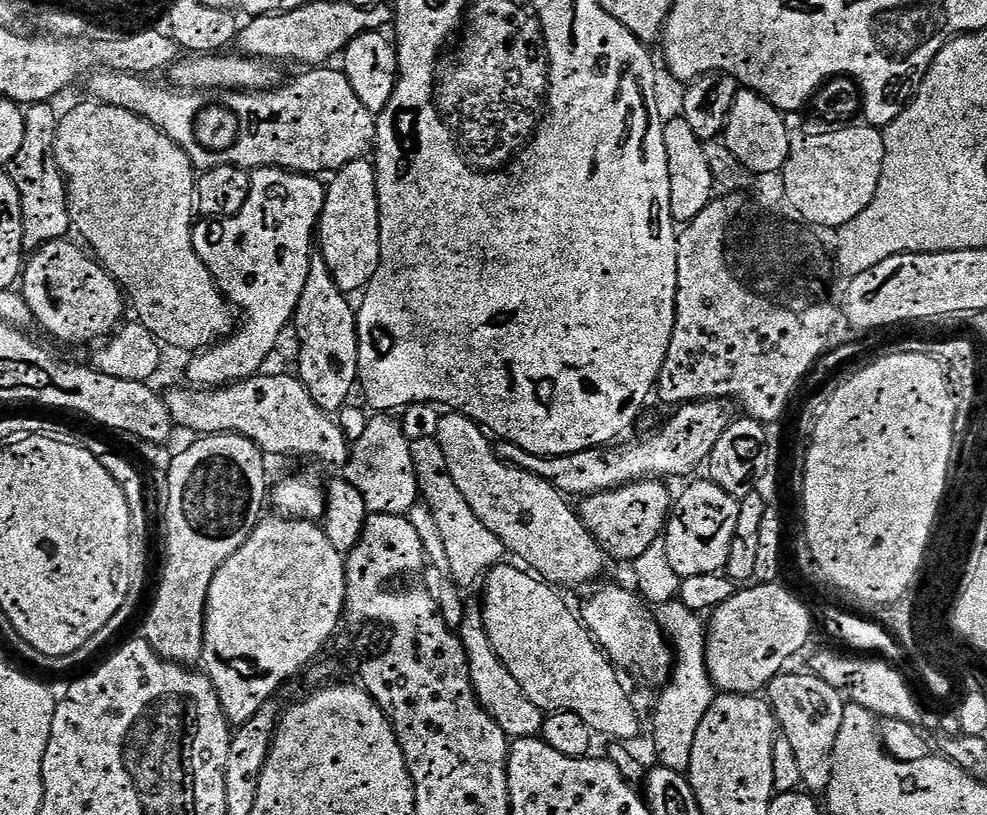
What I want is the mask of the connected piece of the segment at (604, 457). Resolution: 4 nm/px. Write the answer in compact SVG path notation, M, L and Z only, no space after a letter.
M719 400L686 402L681 405L682 414L674 415L662 432L663 440L656 436L652 441L640 440L637 444L608 446L603 450L591 448L573 456L535 456L517 451L516 467L532 472L538 478L550 481L559 492L569 498L592 496L595 492L615 493L630 484L659 481L660 476L692 476L712 456L720 440L728 416L729 405Z

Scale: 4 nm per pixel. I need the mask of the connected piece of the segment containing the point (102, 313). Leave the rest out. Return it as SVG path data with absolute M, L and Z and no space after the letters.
M68 243L45 244L35 253L37 256L33 260L31 257L30 267L22 276L22 295L30 306L35 323L37 325L40 323L50 335L57 336L68 344L84 344L95 336L111 337L121 327L120 319L124 316L124 296L120 293L121 285L113 273L112 277L107 272L109 269L103 263L97 262L91 255L88 257L78 245Z

